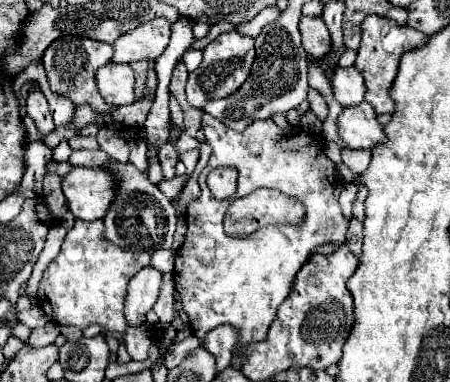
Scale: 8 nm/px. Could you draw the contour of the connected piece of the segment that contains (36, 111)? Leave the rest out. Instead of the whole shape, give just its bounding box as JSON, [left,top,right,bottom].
[26,83,54,135]

